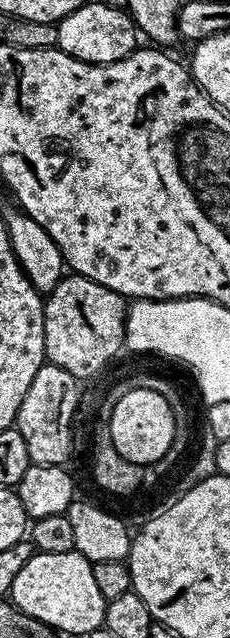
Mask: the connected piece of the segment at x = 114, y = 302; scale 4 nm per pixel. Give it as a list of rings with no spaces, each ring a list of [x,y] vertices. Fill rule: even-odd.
[[[74,274],[64,275],[59,280],[54,289],[46,293],[43,302],[43,354],[46,363],[56,364],[61,366],[61,370],[65,370],[69,374],[73,374],[76,380],[80,382],[86,382],[90,376],[95,376],[115,355],[119,352],[119,347],[122,349],[125,344],[125,337],[127,335],[127,310],[129,304],[124,297],[118,296],[113,290],[109,290],[109,286],[101,286],[101,282],[93,282],[93,278],[85,278],[84,276],[77,276]]]

